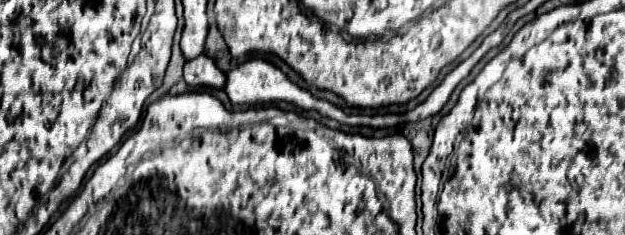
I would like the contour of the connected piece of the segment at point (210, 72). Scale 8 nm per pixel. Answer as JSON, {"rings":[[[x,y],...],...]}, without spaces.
{"rings":[[[199,55],[191,61],[187,61],[183,67],[183,79],[191,87],[207,85],[213,89],[223,89],[223,85],[225,85],[225,73],[207,55]]]}

